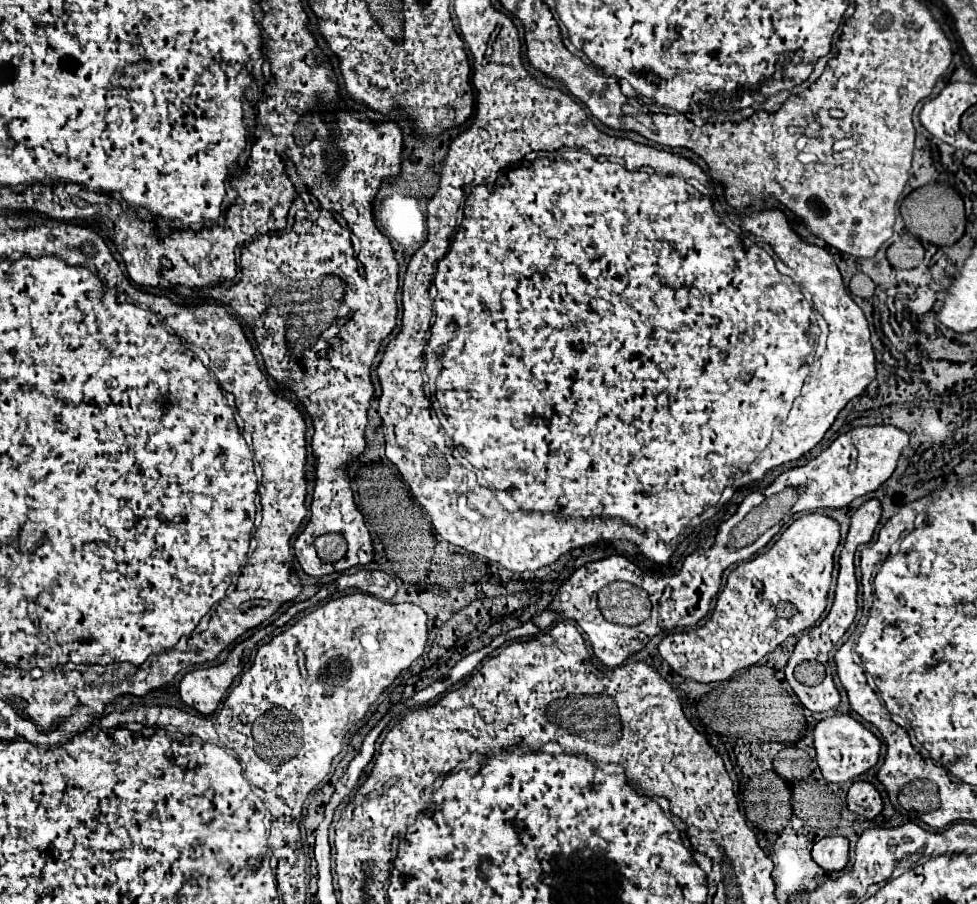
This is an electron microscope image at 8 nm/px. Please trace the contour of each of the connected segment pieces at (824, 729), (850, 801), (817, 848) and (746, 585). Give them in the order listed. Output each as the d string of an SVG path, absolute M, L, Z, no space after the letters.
M851 715L825 717L823 721L817 723L813 737L815 737L813 745L815 745L815 751L817 751L819 769L821 769L823 777L831 783L851 781L851 779L863 775L863 773L867 773L879 761L881 741L863 723L859 723Z
M855 781L847 793L847 807L865 819L875 819L883 811L883 799L873 783Z
M823 837L813 845L811 855L825 871L839 871L849 861L849 841L845 837Z
M823 513L795 519L769 551L731 571L711 619L703 627L668 633L659 643L659 655L675 673L697 683L727 681L735 671L759 663L787 637L819 621L827 605L837 547L839 523L835 519Z

